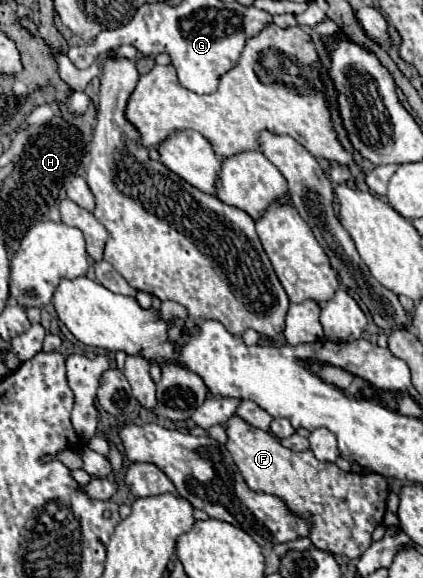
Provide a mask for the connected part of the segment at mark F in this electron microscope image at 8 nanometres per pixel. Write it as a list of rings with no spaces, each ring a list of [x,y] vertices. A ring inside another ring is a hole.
[[[231,415],[223,425],[227,433],[227,451],[231,453],[245,483],[263,493],[277,495],[287,507],[299,515],[311,515],[311,541],[317,549],[333,555],[359,559],[373,543],[371,533],[383,521],[387,511],[387,481],[379,473],[347,473],[335,463],[323,463],[311,451],[291,451],[281,445],[269,431],[261,431],[243,423],[239,415]]]

